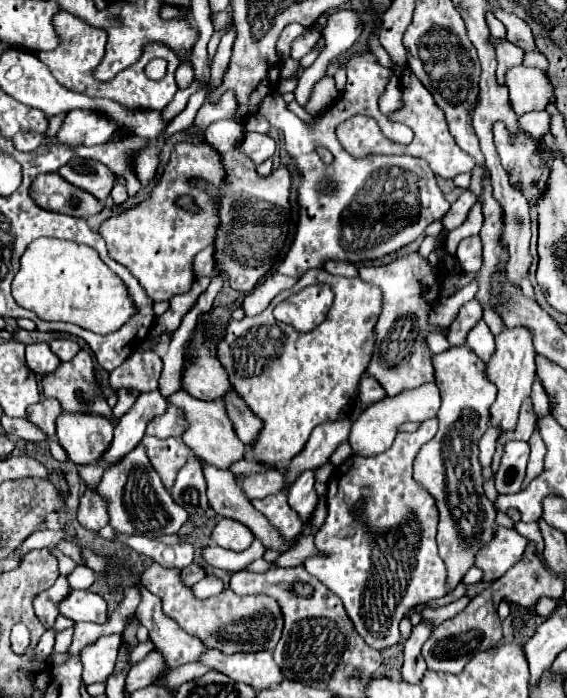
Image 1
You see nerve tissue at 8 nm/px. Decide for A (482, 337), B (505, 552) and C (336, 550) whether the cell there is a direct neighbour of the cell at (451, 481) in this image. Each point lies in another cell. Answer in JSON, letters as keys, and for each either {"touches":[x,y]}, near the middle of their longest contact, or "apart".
{"A":{"touches":[475,353]},"B":{"touches":[485,545]},"C":{"touches":[435,503]}}

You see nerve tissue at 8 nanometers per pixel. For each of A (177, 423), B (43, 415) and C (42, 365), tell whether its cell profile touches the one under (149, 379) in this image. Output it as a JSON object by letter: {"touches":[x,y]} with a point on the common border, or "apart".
{"A":"apart","B":"apart","C":"apart"}

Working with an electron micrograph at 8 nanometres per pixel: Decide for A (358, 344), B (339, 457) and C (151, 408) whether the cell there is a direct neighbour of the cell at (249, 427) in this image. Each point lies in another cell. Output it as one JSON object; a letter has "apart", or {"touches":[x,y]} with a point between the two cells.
{"A":{"touches":[252,413]},"B":"apart","C":"apart"}

